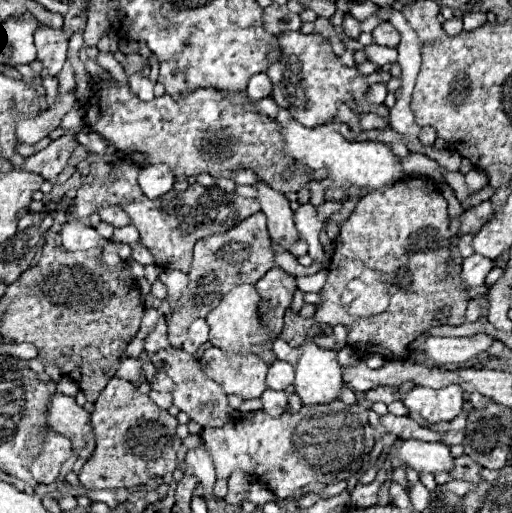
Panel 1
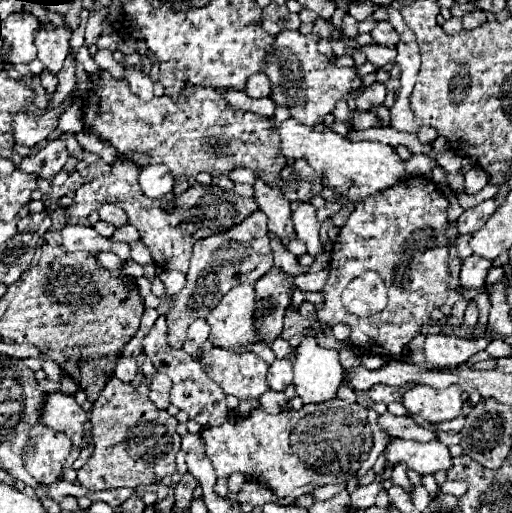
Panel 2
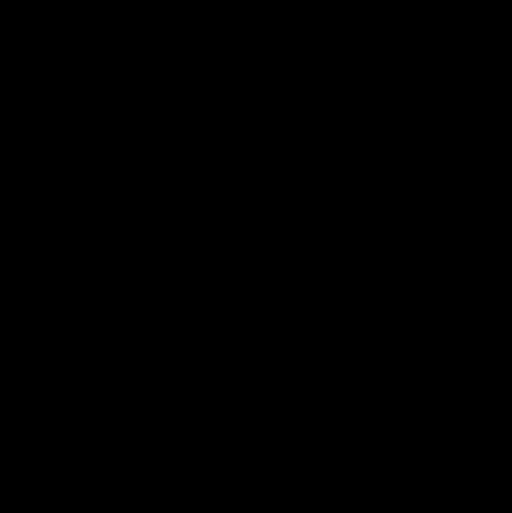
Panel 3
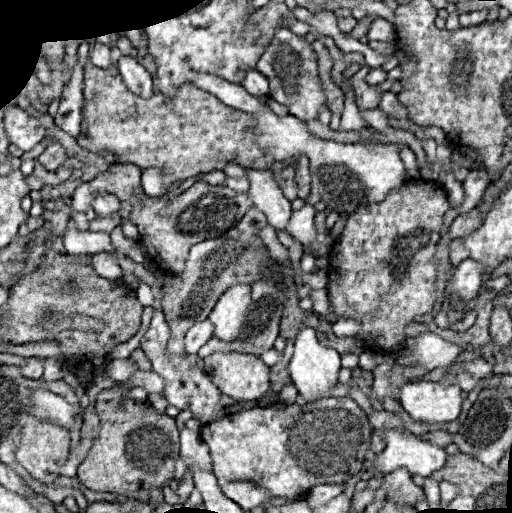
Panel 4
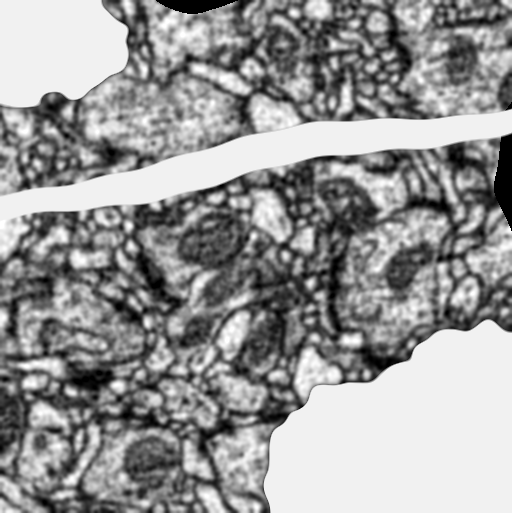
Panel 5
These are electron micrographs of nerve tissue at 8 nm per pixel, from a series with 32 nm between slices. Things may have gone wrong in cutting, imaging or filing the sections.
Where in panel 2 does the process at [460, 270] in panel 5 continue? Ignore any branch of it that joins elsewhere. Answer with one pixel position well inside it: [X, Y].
[462, 244]

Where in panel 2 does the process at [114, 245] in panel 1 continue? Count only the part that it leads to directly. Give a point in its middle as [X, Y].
[108, 260]

